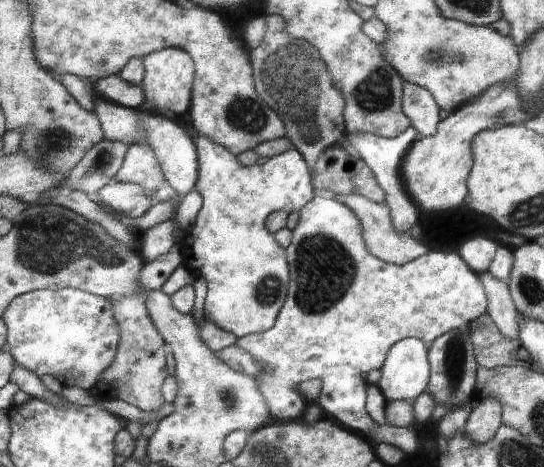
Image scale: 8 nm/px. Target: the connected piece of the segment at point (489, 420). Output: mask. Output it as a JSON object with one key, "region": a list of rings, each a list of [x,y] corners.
{"region":[[[488,398],[474,404],[463,429],[464,433],[475,443],[483,444],[494,438],[494,433],[502,424],[502,404],[498,399]]]}

